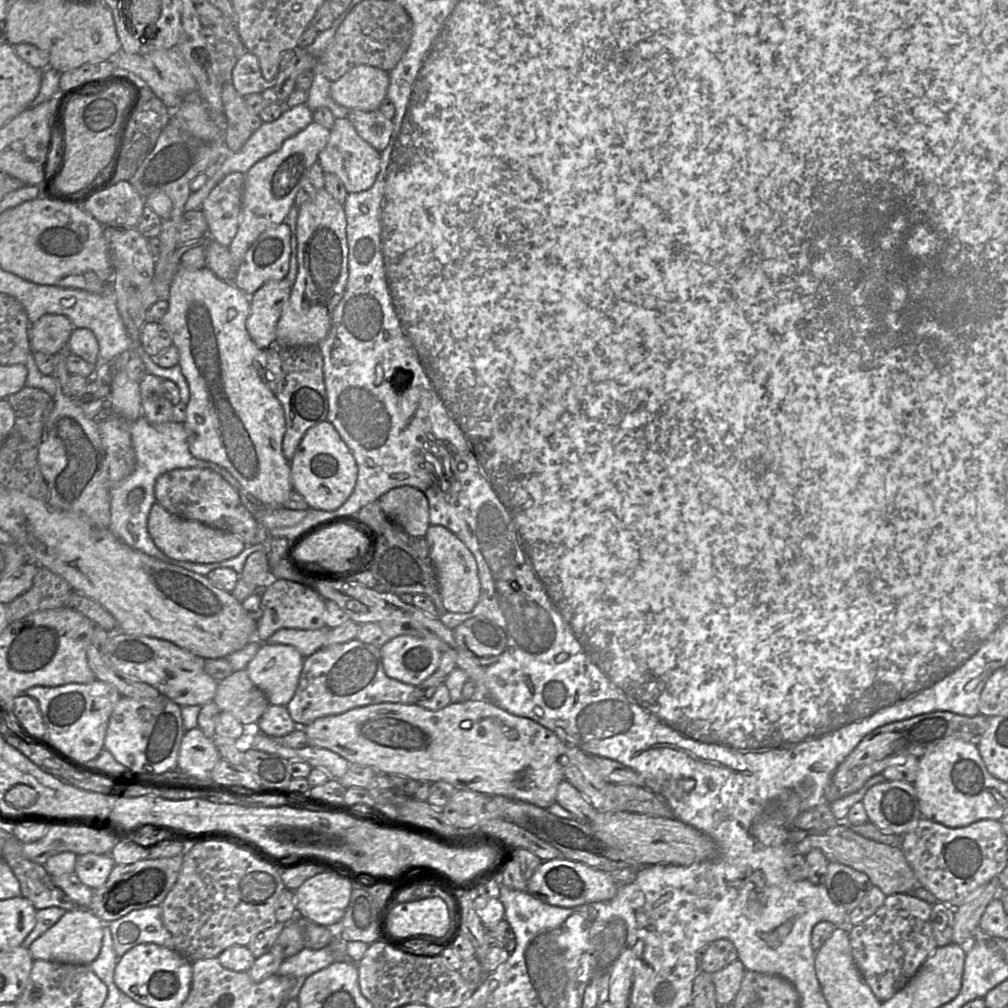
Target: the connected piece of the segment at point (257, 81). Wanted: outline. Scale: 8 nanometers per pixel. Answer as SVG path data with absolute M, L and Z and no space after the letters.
M247 51L234 66L232 81L236 90L242 96L247 96L251 93L262 93L268 88L273 88L276 77L266 80L261 73L257 56Z

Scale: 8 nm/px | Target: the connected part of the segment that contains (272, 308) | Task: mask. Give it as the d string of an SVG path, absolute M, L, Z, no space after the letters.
M286 279L269 281L250 297L247 331L259 349L276 344L276 326L283 306L288 301L292 285Z

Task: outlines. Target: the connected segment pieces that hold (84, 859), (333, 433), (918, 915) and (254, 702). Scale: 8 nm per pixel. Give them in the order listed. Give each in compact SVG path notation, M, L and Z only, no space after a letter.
M87 853L77 855L74 872L86 886L97 889L106 883L115 865L110 854Z
M327 420L309 428L290 461L292 488L298 492L310 509L333 511L342 506L351 495L357 480L355 459L334 426Z
M893 894L862 923L851 927L849 937L854 963L877 999L883 1003L907 985L925 960L938 948L931 926L932 905L910 894Z
M246 669L233 672L219 682L213 701L221 712L231 714L248 730L254 729L270 705L264 692L249 678Z

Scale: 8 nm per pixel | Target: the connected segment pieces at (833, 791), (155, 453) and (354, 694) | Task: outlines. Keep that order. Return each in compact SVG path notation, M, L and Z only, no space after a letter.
M936 711L875 729L863 738L833 773L826 788L827 803L856 793L870 778L881 774L893 763L904 762L908 755L921 758L946 738L956 738L974 745L979 744L988 727L988 719L981 714L962 716L949 711Z
M141 416L138 419L129 422L129 430L131 434L132 445L136 455L136 467L134 471L120 481L118 484L111 488L110 495L110 523L108 529L113 533L115 537L119 540L127 544L128 546L141 551L149 556L158 558L166 563L173 564L175 566L182 567L186 570L194 572L196 574L206 576L210 571L227 567L233 569L236 573L240 574L243 570L243 566L247 557L255 552L260 550L266 550L267 555L267 546L266 544L255 544L252 546L245 546L245 548L236 556L223 560L221 562L215 563L192 563L188 561L178 561L166 556L153 542L151 535L148 532L147 528L147 520L150 509L152 505L156 502L155 494L154 494L154 485L156 479L161 474L176 468L209 468L211 470L216 470L216 465L213 462L205 461L194 457L189 451L188 443L187 443L187 434L183 423L181 422L166 422L160 424L153 424L149 422L145 417Z
M353 639L325 646L305 657L298 687L286 708L292 720L299 727L305 727L318 718L342 714L356 707L378 703L417 703L415 688L386 675L380 648Z

